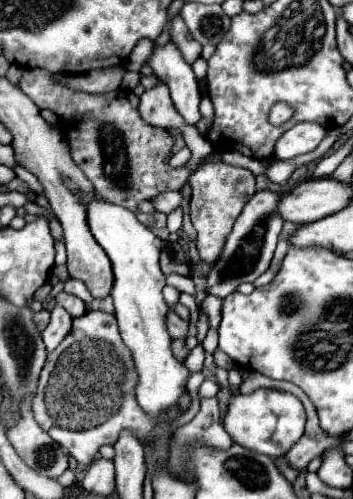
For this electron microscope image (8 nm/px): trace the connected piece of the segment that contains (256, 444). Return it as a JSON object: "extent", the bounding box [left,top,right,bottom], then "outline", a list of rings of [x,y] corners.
{"extent":[223,389,305,457],"outline":[[[255,389],[249,395],[235,395],[229,401],[227,413],[223,417],[223,425],[231,439],[239,443],[245,449],[251,449],[255,453],[263,453],[269,457],[281,457],[285,455],[303,435],[305,429],[305,407],[301,401],[287,393],[277,389]]]}

